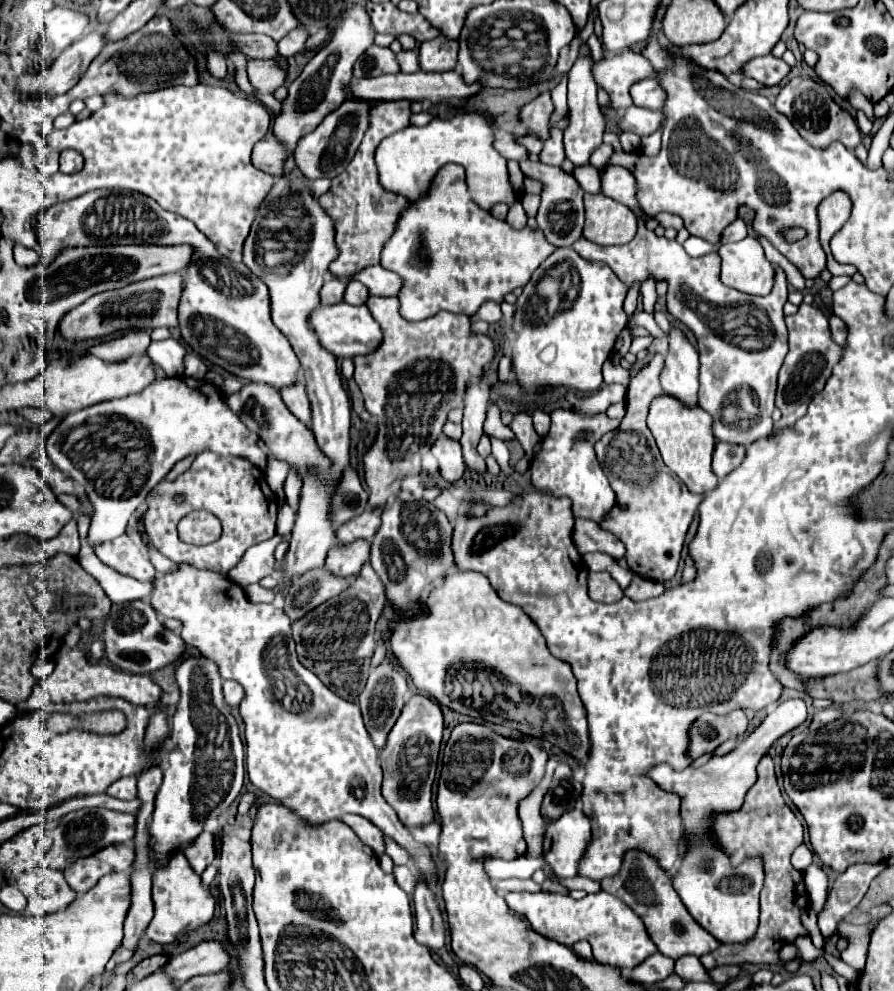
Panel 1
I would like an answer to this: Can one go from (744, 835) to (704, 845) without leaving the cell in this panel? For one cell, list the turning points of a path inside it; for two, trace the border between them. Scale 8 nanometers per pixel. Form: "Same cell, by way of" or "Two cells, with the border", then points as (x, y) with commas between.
Two cells, with the border (732, 867), (730, 857), (718, 846), (713, 838), (712, 826), (716, 821), (716, 816), (739, 809)

